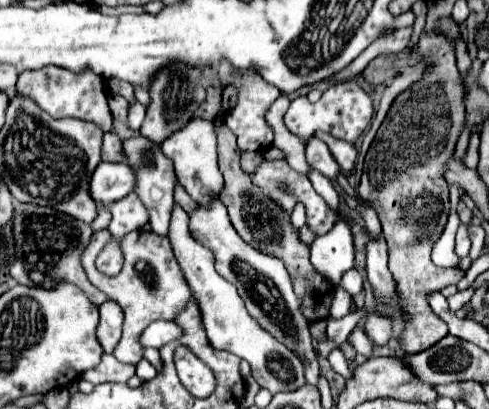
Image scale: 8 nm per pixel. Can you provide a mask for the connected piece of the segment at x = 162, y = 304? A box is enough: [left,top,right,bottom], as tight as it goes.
[82,229,188,365]

